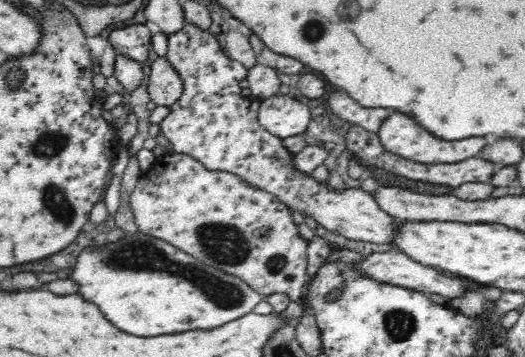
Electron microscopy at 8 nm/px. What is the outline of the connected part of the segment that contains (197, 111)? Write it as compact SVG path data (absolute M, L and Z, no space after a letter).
M185 22L181 30L166 34L166 37L168 49L165 57L183 81L181 96L169 105L169 114L159 122L161 134L172 146L170 152L190 156L206 170L228 172L246 186L268 192L291 210L291 219L295 220L295 224L299 224L309 214L311 220L315 220L319 226L334 232L337 236L347 240L375 242L380 248L388 248L394 233L395 218L379 207L373 194L359 189L359 186L335 190L329 185L329 181L319 182L310 173L303 172L295 166L294 154L287 150L283 139L269 132L269 129L259 122L258 110L262 100L252 94L249 96L241 94L243 88L239 84L245 80L248 68L241 61L225 54L215 34L211 34L209 29Z

